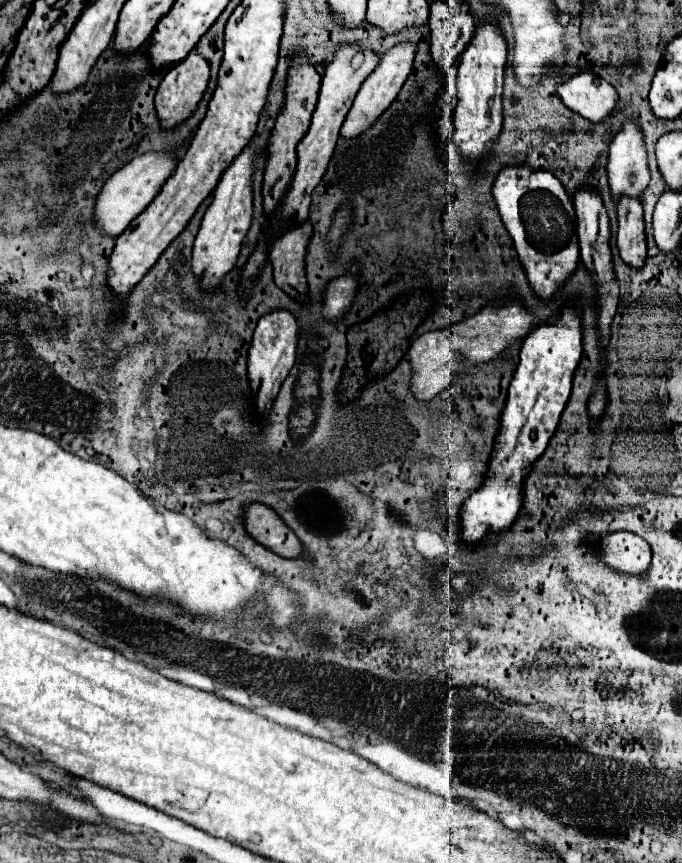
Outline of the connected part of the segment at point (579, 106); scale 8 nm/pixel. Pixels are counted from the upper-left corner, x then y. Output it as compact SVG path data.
M580 72L566 80L558 88L558 96L570 110L578 112L594 124L610 118L618 102L618 94L614 92L614 88L592 72Z

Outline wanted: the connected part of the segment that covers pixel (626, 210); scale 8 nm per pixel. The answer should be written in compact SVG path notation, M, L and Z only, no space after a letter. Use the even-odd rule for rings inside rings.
M634 198L618 202L618 254L630 268L642 268L646 262L642 202Z

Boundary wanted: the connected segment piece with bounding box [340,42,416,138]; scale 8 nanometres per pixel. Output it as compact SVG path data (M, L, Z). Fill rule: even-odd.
M404 42L404 44L398 44L394 46L382 60L380 64L376 66L376 70L366 78L366 82L360 86L360 92L346 116L346 122L340 130L340 136L344 138L354 138L354 136L360 136L366 128L370 128L370 124L374 124L374 120L378 120L378 116L394 102L394 98L398 96L402 84L406 82L408 74L412 72L412 62L414 62L414 52L416 52L416 46L410 44L410 42Z

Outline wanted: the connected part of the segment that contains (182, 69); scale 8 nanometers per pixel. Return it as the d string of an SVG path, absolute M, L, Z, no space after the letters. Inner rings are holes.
M190 52L186 60L178 62L174 68L166 72L156 92L156 112L158 112L158 118L162 120L162 128L174 130L192 116L192 112L196 110L198 102L202 100L208 88L208 78L210 78L210 64L196 52Z

